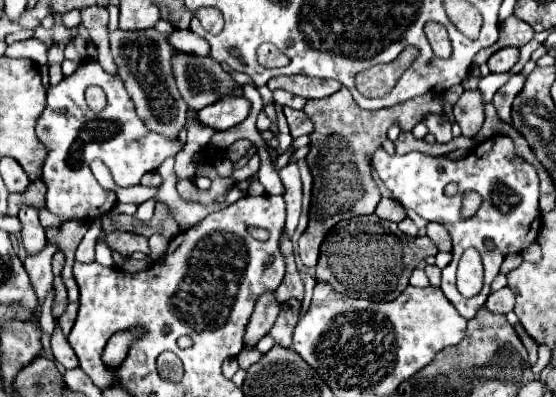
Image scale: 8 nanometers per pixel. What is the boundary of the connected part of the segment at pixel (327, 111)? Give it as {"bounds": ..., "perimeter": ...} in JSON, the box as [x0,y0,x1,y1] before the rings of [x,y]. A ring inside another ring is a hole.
{"bounds":[298,87,442,267],"perimeter":[[[342,87],[340,91],[336,91],[334,95],[330,97],[324,97],[324,99],[310,99],[304,107],[304,111],[308,113],[308,117],[312,119],[314,123],[314,131],[310,133],[310,153],[306,155],[306,163],[308,163],[308,169],[312,173],[312,179],[314,179],[314,185],[312,185],[312,205],[310,205],[310,221],[308,221],[308,227],[306,231],[300,235],[298,239],[298,247],[300,247],[300,257],[302,257],[302,263],[306,267],[314,267],[316,261],[318,261],[318,249],[320,249],[320,243],[322,239],[326,237],[326,233],[342,219],[350,219],[350,217],[356,217],[356,215],[370,215],[374,213],[378,201],[382,199],[380,191],[378,191],[378,185],[372,177],[372,165],[368,163],[368,159],[372,159],[372,151],[380,149],[382,143],[386,141],[386,131],[392,127],[392,125],[398,125],[400,129],[406,129],[410,131],[416,123],[420,123],[420,119],[426,115],[426,113],[442,113],[442,105],[440,105],[440,97],[438,95],[422,95],[422,97],[416,97],[416,99],[408,99],[400,105],[394,105],[394,107],[384,107],[384,109],[378,109],[378,111],[366,111],[366,109],[360,109],[356,105],[356,101],[352,99],[350,91],[346,87]]]}

